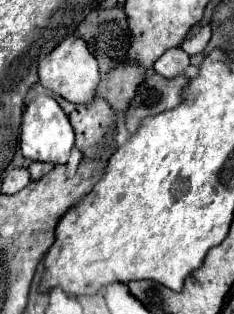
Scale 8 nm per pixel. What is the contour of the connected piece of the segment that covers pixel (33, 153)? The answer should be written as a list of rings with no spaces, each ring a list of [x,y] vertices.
[[[38,95],[30,105],[26,105],[20,127],[20,149],[26,161],[48,161],[54,165],[64,165],[70,157],[72,147],[74,147],[72,125],[54,97]]]

